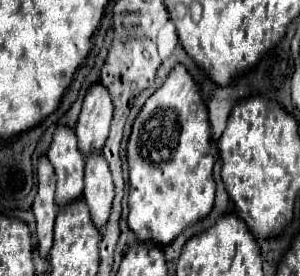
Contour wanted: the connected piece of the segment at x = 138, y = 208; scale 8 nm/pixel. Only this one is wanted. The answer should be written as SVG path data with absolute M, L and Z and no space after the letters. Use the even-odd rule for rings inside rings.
M176 64L164 84L144 102L140 114L132 124L132 134L126 146L128 176L130 176L130 198L128 198L128 226L140 242L152 240L162 246L170 244L186 226L204 218L214 206L214 156L210 150L210 120L208 108L202 100L198 82L190 72Z

